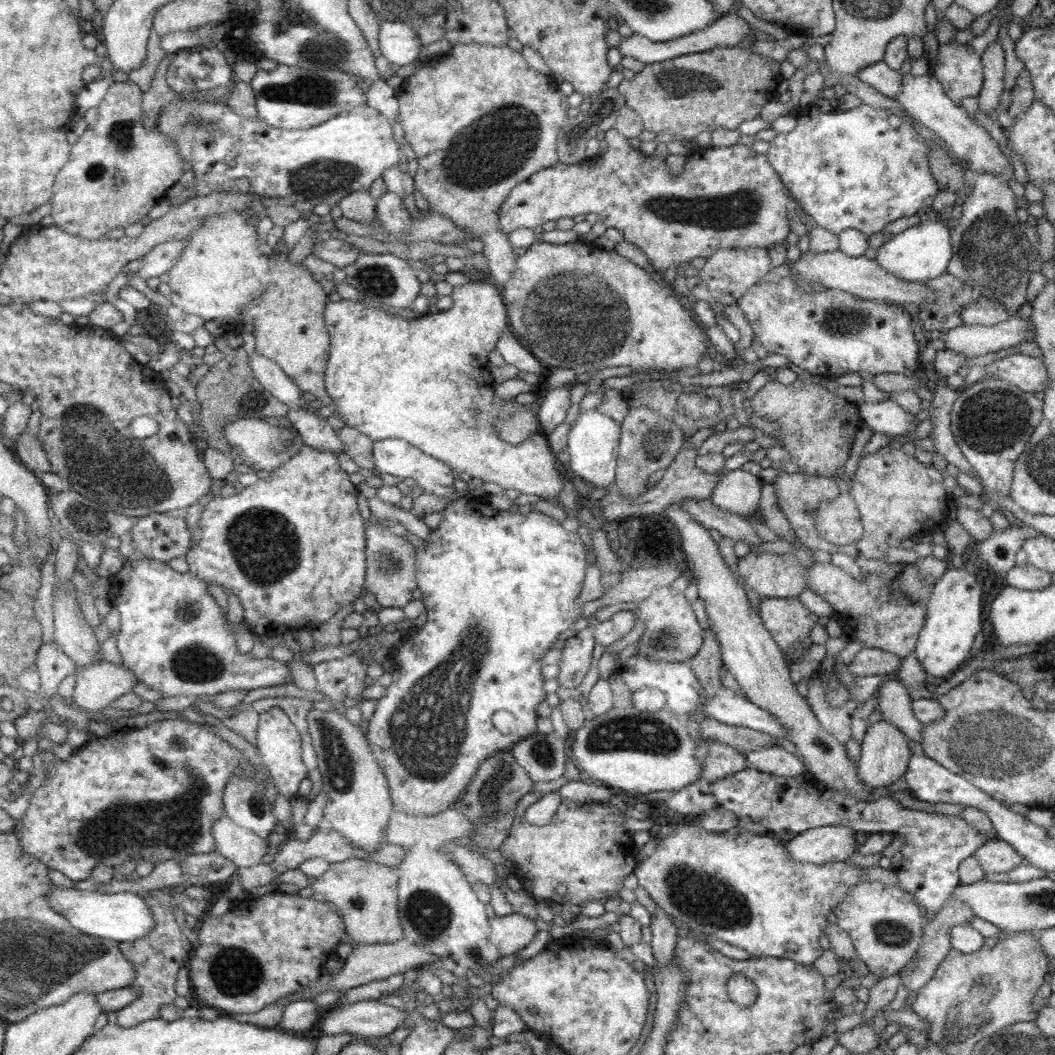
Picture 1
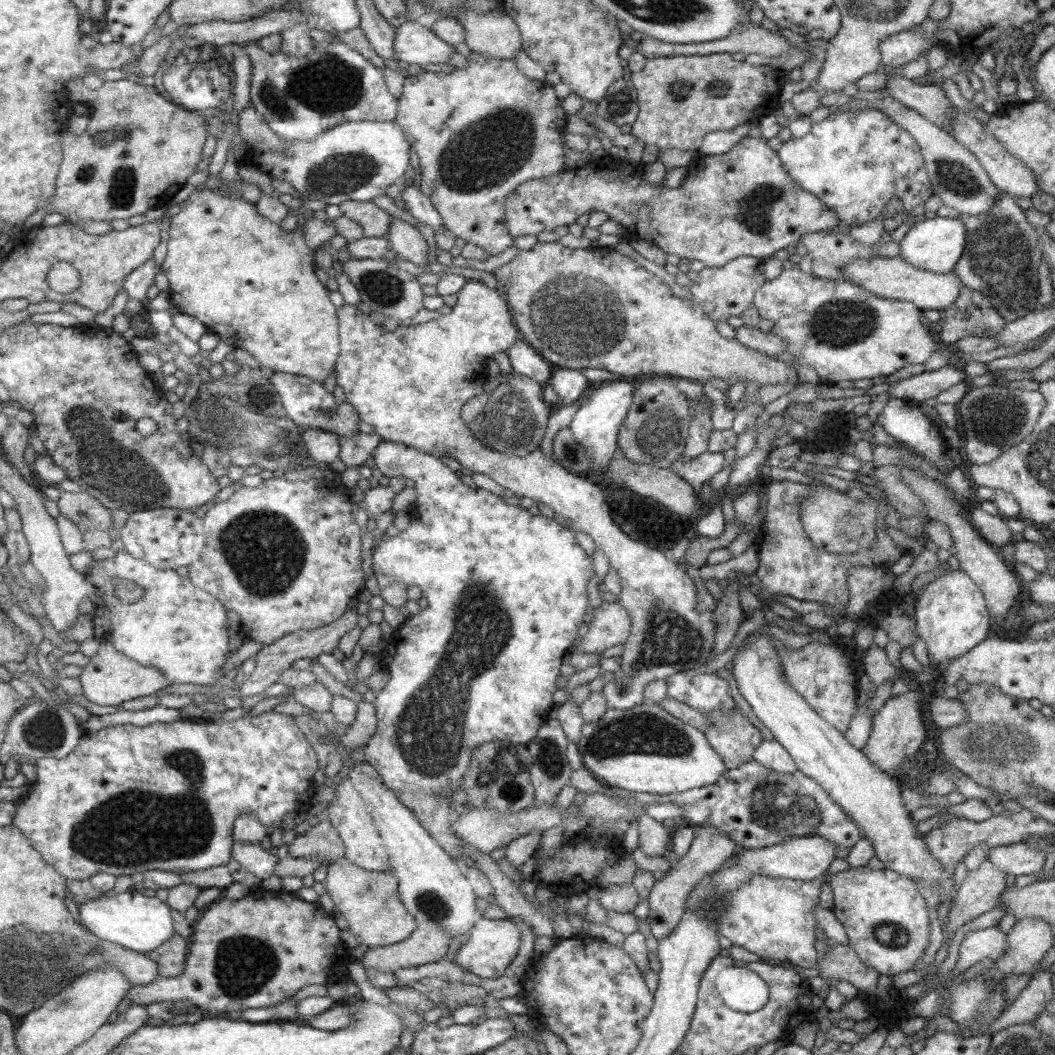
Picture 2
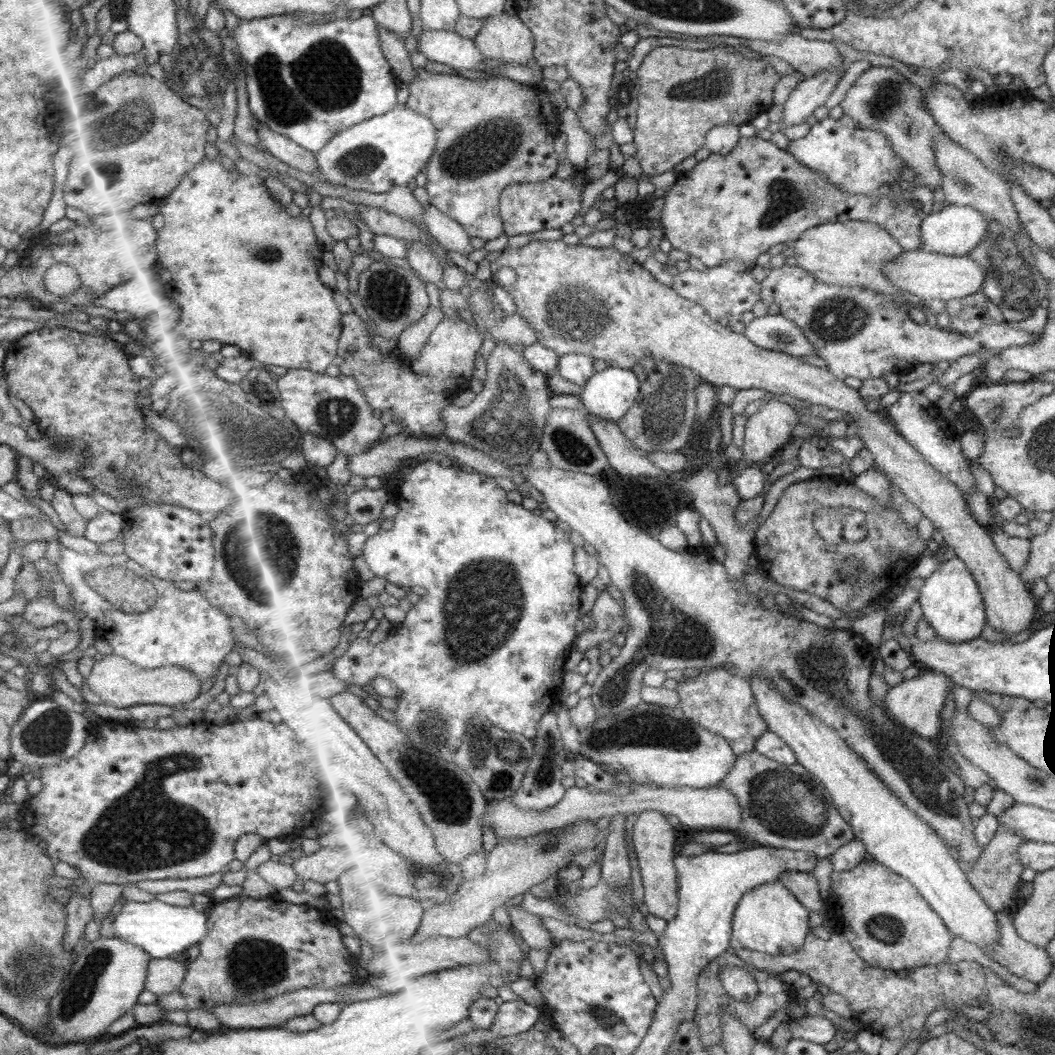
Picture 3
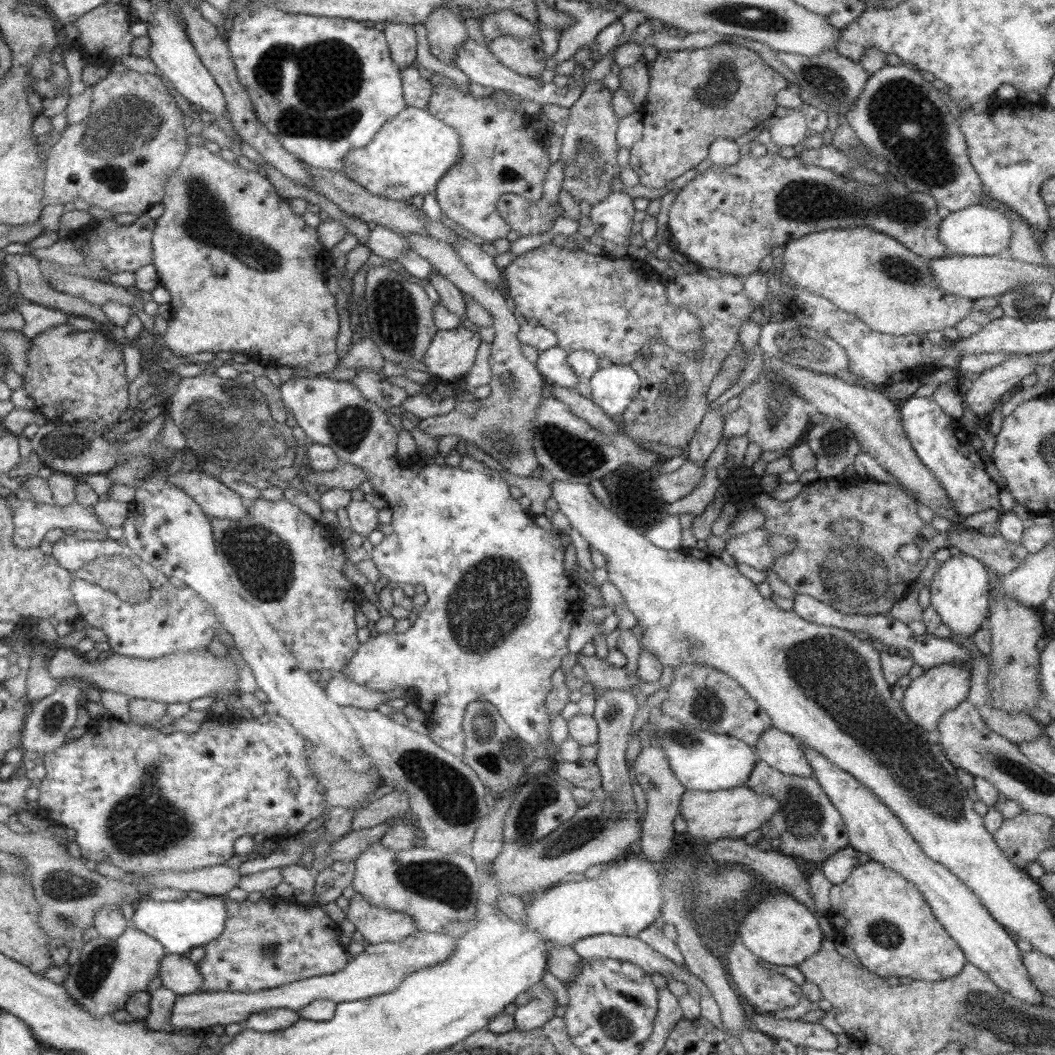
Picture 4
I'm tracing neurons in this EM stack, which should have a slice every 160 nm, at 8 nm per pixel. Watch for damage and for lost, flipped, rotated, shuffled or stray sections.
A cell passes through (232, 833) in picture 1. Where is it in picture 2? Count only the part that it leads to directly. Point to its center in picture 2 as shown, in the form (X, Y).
(258, 858)

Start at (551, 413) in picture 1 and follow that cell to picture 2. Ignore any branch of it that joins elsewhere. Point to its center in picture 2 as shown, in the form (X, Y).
(569, 383)

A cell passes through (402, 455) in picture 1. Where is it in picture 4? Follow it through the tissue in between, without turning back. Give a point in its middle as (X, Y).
(497, 619)

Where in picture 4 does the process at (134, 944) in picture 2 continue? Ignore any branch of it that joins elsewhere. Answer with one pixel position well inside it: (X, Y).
(180, 926)

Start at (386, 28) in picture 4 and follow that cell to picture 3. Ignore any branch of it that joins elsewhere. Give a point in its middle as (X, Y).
(391, 13)

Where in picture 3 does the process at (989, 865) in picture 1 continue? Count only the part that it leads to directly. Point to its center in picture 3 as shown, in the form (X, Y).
(1040, 856)

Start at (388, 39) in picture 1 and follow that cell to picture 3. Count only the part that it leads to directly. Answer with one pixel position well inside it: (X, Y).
(444, 47)

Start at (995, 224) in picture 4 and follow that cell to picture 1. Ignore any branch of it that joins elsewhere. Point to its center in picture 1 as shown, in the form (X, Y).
(921, 253)

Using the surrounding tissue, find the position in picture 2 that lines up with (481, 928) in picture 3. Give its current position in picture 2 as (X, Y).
(483, 933)

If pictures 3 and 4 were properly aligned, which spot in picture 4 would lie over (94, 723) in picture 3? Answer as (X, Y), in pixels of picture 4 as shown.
(92, 718)

